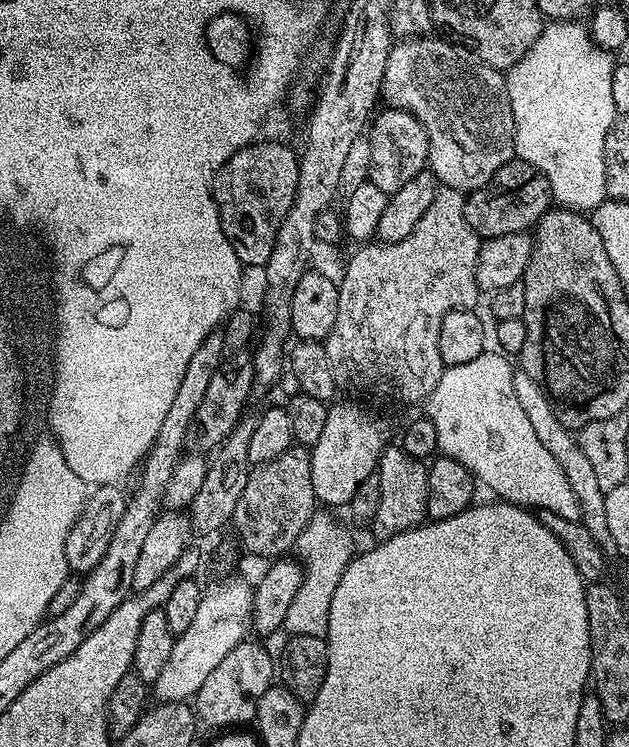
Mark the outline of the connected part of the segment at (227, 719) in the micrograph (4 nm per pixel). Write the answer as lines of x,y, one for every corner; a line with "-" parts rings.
246,638
202,682
202,690
194,697
194,711
201,725
209,724
216,730
232,730
237,726
248,726
256,719
258,702
262,694
274,684
274,656
255,639

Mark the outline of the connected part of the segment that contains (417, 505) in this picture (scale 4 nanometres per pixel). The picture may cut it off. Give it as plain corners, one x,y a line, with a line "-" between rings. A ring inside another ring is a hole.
389,446
381,454
378,473
381,478
381,498
377,516
370,525
375,539
389,540
392,536
425,523
428,520
428,464
406,454
404,448

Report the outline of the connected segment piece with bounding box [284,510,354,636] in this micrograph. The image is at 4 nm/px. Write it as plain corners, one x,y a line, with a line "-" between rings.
324,510
317,511
302,530
302,534
298,534
294,545
295,559
302,562
302,579
294,602
290,602
290,610
286,610
284,619
284,628
294,636
324,636
328,632
330,598
334,598
334,590
338,590
338,582
342,582
342,574
354,555
351,534
338,521
331,520
326,513
328,512

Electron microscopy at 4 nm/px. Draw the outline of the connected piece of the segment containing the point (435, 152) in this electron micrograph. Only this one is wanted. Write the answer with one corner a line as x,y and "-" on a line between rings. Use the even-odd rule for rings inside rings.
425,34
422,36
410,36
400,38
393,43
389,50
389,57
386,58
386,66
384,72
384,82
382,85
382,96
393,108
401,108
410,114
414,114
414,118
418,118
422,122
422,126
428,135
428,162
427,167
436,176
437,181
443,187
453,188
465,194
476,192
479,188
485,188
490,182
490,178
494,178
494,174
498,170
502,170
502,166
506,166
506,162
510,162
516,156
516,127
514,126
514,114
510,106
510,98
508,97
508,81
505,73
499,68
492,68
489,64
484,64
477,60
475,55
467,47
459,48
456,44
451,44
448,40
435,40
435,35

